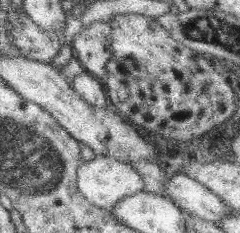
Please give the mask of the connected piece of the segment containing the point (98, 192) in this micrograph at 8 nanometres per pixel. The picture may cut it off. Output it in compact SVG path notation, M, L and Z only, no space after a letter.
M96 155L80 166L80 192L100 209L111 212L124 198L139 194L145 188L146 180L129 162Z

